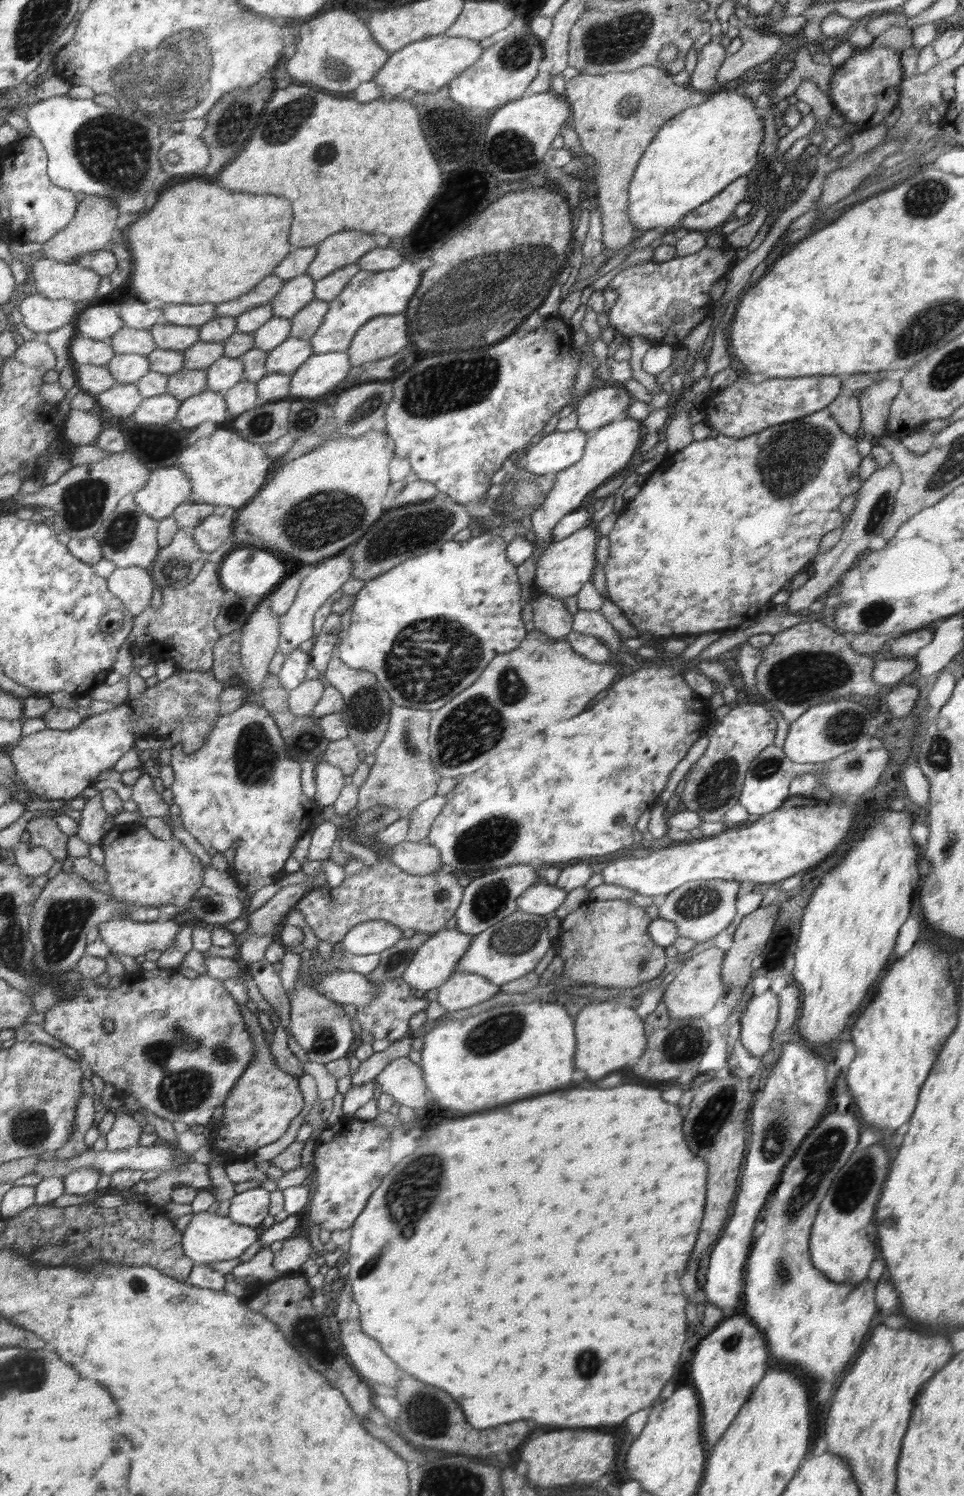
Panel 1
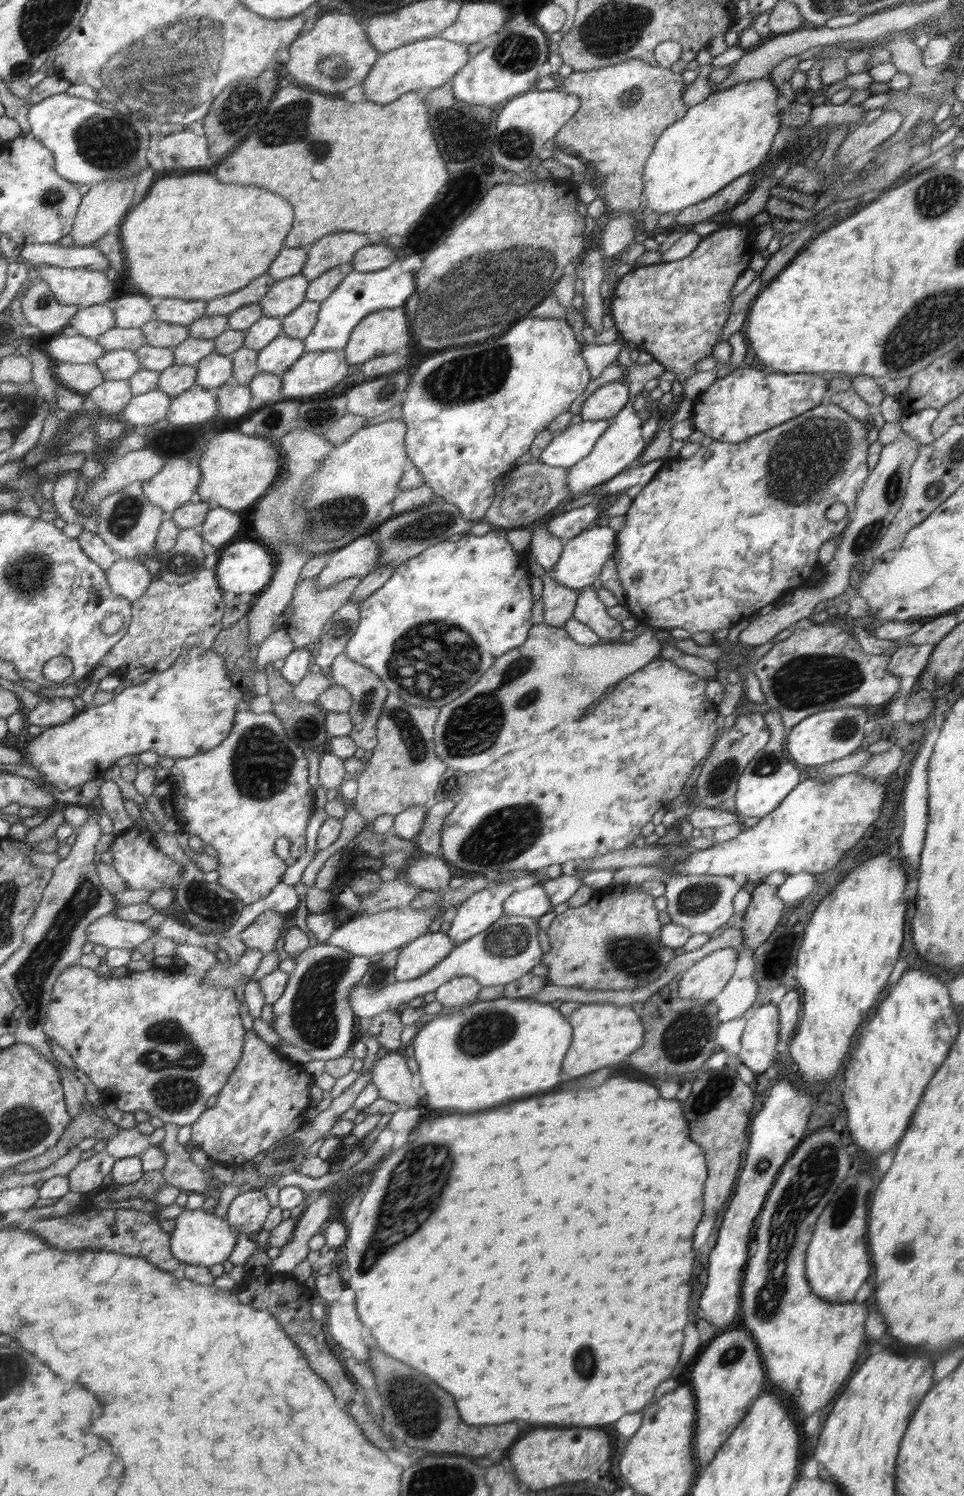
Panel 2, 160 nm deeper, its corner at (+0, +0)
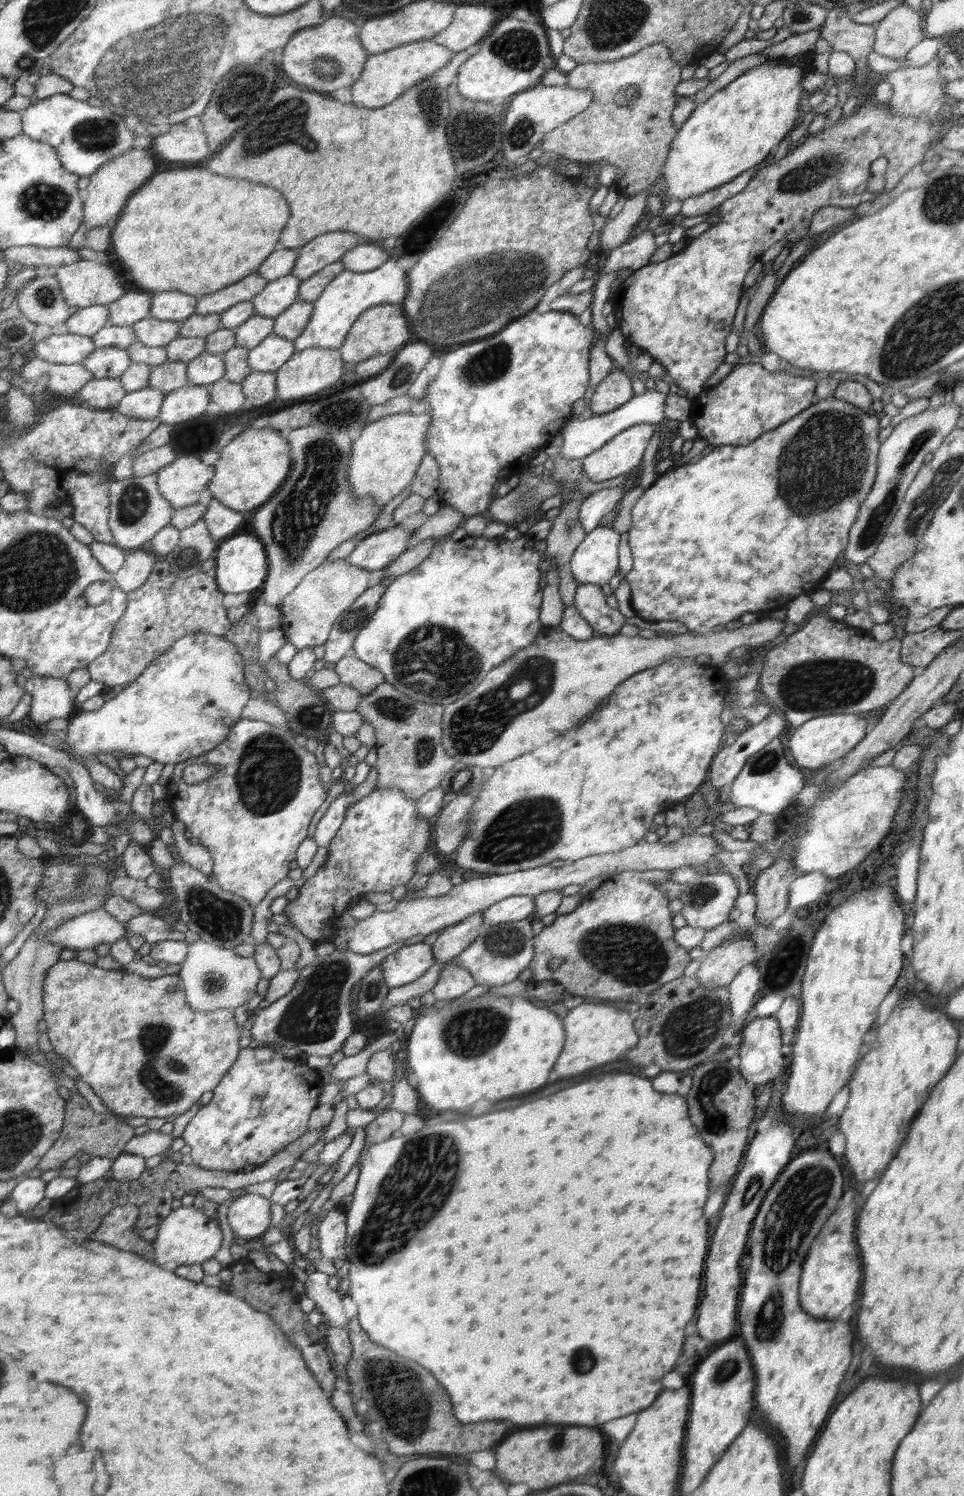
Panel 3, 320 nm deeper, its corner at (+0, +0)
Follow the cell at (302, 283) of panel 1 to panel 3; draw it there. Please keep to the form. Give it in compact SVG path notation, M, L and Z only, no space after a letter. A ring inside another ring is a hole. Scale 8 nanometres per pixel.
M292 274L268 281L266 288L251 300L255 314L278 317L298 300L301 284L302 280Z

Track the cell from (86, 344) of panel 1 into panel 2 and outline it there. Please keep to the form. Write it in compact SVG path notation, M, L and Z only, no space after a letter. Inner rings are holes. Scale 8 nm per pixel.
M78 333L75 336L52 336L46 343L46 353L56 362L94 363L104 352L105 349L98 344L96 338L88 338Z

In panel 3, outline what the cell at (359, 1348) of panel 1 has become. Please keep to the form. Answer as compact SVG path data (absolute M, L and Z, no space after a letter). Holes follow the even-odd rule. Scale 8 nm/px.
M315 1271L308 1275L305 1282L305 1296L316 1303L316 1309L324 1315L325 1325L347 1328L346 1316L342 1303L343 1295L328 1286L329 1276L324 1272Z

